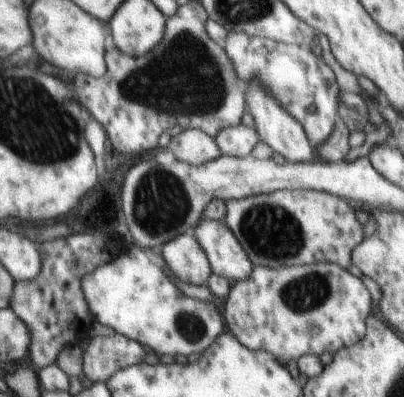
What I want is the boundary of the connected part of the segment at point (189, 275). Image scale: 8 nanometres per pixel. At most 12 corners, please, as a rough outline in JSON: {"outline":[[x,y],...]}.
{"outline":[[193,232],[161,247],[182,282],[207,284],[211,266]]}

